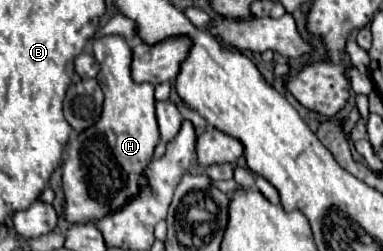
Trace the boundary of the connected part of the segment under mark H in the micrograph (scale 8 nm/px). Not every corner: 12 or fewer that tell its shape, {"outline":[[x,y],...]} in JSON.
{"outline":[[124,38],[92,42],[104,106],[68,142],[64,216],[132,202],[160,142]]}

